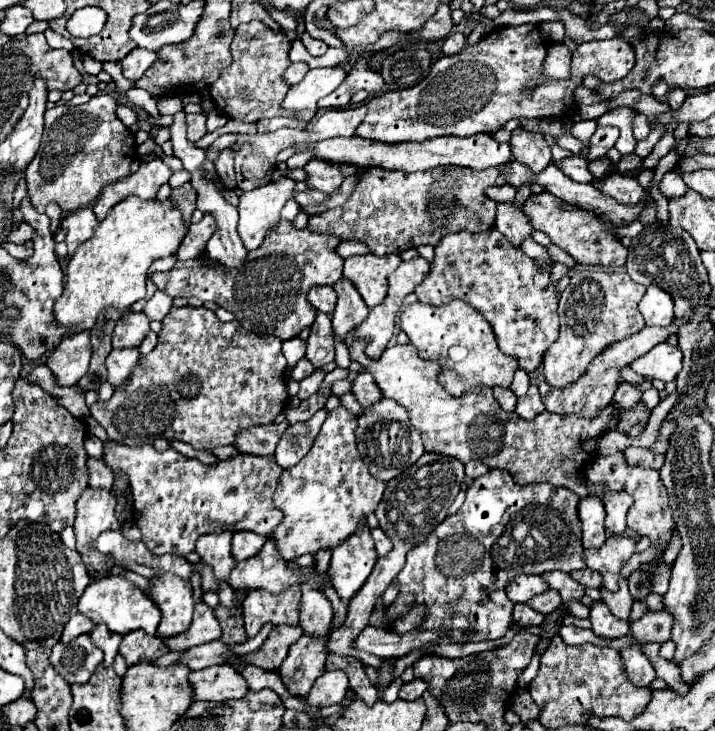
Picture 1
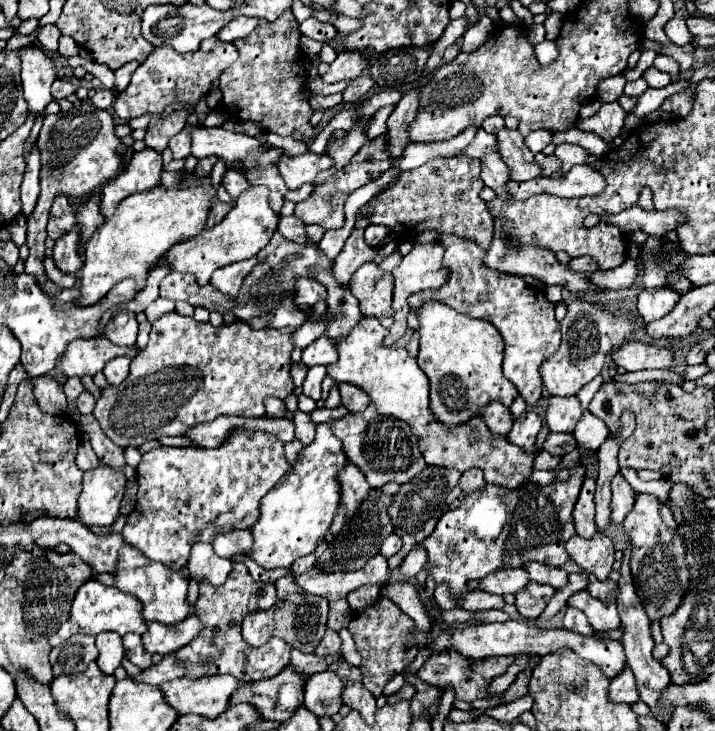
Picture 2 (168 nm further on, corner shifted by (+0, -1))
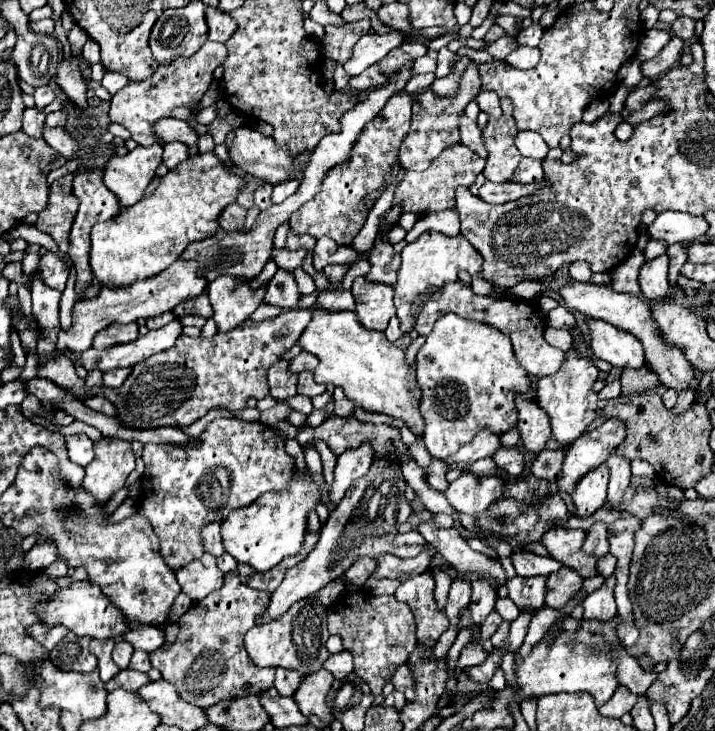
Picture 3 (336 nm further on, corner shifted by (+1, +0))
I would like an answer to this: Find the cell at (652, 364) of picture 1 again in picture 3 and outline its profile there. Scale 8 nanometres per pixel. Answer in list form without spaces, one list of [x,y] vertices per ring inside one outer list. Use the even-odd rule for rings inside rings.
[[[589,319],[589,329],[591,329],[591,347],[597,359],[609,361],[613,367],[619,369],[625,367],[639,369],[647,363],[645,351],[639,339],[635,339],[635,335],[627,331],[619,331],[611,323],[595,321],[595,319]]]

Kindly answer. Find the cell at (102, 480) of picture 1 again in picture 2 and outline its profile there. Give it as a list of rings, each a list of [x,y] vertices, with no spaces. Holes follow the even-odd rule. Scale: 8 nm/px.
[[[82,442],[82,444],[80,444],[80,452],[76,454],[76,464],[78,464],[82,470],[90,470],[90,468],[94,468],[94,466],[100,464],[100,460],[98,460],[98,456],[94,454],[90,442]]]

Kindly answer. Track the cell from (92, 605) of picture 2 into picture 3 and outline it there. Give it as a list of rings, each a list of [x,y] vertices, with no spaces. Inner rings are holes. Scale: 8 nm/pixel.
[[[75,581],[69,587],[61,589],[61,593],[55,593],[55,597],[47,603],[37,605],[37,613],[41,615],[41,621],[47,625],[65,625],[75,635],[81,637],[93,637],[93,639],[107,639],[107,637],[119,637],[129,631],[129,623],[125,615],[109,601],[109,597],[103,595],[99,585],[93,585],[89,581]]]

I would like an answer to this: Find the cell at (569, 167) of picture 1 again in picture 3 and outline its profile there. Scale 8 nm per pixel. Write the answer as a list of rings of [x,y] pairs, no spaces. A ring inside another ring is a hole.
[[[525,157],[519,163],[519,171],[515,173],[513,181],[523,181],[523,183],[533,183],[533,181],[541,181],[543,179],[543,161],[541,159],[531,159]]]

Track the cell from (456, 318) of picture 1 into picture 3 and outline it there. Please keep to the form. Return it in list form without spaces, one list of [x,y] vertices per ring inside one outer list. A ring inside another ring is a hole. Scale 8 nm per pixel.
[[[447,313],[441,319],[437,319],[425,345],[419,349],[417,381],[423,389],[423,399],[421,399],[421,415],[425,419],[423,443],[429,449],[429,453],[439,459],[447,459],[459,447],[467,445],[475,437],[475,433],[479,433],[483,427],[491,427],[491,431],[499,435],[509,431],[517,423],[517,409],[513,401],[515,391],[525,391],[527,397],[533,397],[529,393],[531,381],[513,355],[511,339],[491,325],[469,321],[455,313]]]

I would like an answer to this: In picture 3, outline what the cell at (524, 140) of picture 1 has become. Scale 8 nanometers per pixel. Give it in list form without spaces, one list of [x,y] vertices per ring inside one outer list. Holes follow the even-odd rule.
[[[511,115],[489,119],[483,131],[483,141],[489,151],[483,173],[489,181],[501,183],[513,179],[521,161],[521,153],[515,147],[515,137],[517,137],[517,127]]]

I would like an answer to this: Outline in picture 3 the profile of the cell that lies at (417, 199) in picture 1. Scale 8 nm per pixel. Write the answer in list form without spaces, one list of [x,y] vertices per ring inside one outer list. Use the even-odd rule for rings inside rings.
[[[457,143],[455,147],[449,147],[443,151],[431,165],[429,169],[417,173],[417,171],[405,171],[403,181],[395,189],[395,199],[393,205],[399,205],[403,213],[415,213],[417,217],[425,217],[437,211],[445,209],[455,209],[455,189],[459,185],[471,185],[475,177],[483,171],[485,161],[475,155],[469,147],[463,147]]]

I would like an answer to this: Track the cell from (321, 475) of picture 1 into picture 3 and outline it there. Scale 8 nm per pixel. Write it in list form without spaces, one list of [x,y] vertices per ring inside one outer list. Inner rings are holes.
[[[295,467],[283,491],[269,491],[261,495],[255,503],[251,503],[251,507],[235,511],[235,515],[231,515],[227,523],[221,523],[221,537],[227,553],[233,555],[239,563],[251,565],[255,571],[269,571],[275,565],[279,565],[285,557],[299,555],[303,549],[303,539],[307,535],[309,511],[315,511],[319,503],[321,489],[313,473],[307,467]]]

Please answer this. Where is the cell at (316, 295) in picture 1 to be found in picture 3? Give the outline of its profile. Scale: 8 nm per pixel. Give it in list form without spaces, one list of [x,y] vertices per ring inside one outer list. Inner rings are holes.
[[[279,269],[267,287],[265,303],[277,305],[277,307],[295,307],[299,299],[301,299],[301,293],[293,273]]]

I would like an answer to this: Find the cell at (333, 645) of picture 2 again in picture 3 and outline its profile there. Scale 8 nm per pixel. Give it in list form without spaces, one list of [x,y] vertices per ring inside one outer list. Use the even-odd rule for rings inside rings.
[[[339,651],[339,653],[329,655],[329,659],[323,663],[323,667],[327,671],[331,671],[337,679],[343,679],[353,671],[353,657],[349,651]]]

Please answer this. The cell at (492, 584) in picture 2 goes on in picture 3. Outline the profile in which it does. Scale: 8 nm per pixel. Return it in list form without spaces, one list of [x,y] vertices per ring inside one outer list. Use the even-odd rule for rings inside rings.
[[[425,521],[417,527],[417,531],[425,537],[425,541],[429,545],[433,545],[437,549],[437,553],[443,557],[443,561],[451,569],[455,569],[461,577],[465,577],[469,581],[473,575],[477,579],[493,579],[497,583],[507,581],[501,561],[473,551],[455,529],[441,529],[433,521]]]

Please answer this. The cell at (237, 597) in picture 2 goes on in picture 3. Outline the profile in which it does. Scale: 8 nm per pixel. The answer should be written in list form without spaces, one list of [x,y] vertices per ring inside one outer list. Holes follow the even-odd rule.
[[[229,571],[219,591],[193,603],[179,619],[181,631],[177,641],[149,655],[151,665],[161,671],[163,679],[177,687],[183,699],[203,709],[215,705],[219,699],[233,699],[269,689],[275,679],[275,667],[257,667],[251,663],[243,647],[243,635],[265,613],[270,601],[269,591],[255,591],[241,583],[237,571]]]

